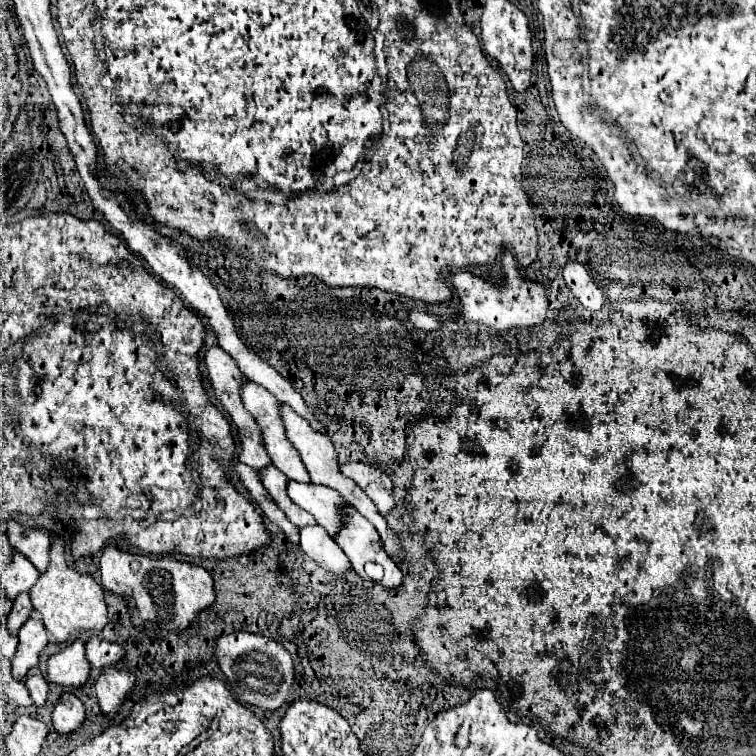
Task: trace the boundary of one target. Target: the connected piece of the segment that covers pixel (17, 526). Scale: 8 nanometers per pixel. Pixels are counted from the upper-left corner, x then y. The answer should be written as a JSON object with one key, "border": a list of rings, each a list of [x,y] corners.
{"border":[[[9,521],[9,539],[13,547],[25,555],[39,573],[43,573],[49,565],[49,549],[51,549],[51,535],[47,529],[29,529],[21,523]]]}

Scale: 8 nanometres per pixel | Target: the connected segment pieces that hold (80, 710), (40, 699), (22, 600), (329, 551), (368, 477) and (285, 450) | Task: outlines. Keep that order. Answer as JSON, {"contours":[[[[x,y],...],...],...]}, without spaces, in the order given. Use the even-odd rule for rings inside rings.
{"contours":[[[[63,693],[53,711],[53,727],[57,733],[73,733],[85,721],[85,707],[73,693]]],[[[33,667],[25,677],[25,687],[29,689],[35,705],[45,705],[47,693],[49,693],[49,681],[43,677],[39,667]]],[[[21,593],[15,601],[13,601],[13,609],[11,609],[11,615],[9,615],[9,621],[7,621],[7,629],[11,635],[17,635],[21,625],[33,615],[33,605],[31,605],[31,599],[29,599],[29,593]]],[[[319,525],[301,529],[301,549],[325,571],[331,571],[335,575],[351,571],[351,563],[347,555]]],[[[345,463],[341,465],[341,471],[343,475],[351,477],[373,499],[381,513],[389,513],[395,507],[393,483],[383,471],[365,463]]],[[[247,381],[247,383],[243,385],[243,389],[241,389],[241,399],[243,399],[245,409],[255,417],[255,421],[259,423],[259,427],[261,427],[261,431],[263,431],[263,443],[265,443],[265,447],[267,447],[267,453],[269,453],[273,465],[275,465],[281,473],[285,473],[289,479],[295,479],[295,481],[299,481],[299,483],[309,483],[311,479],[309,479],[309,475],[307,475],[307,469],[303,467],[303,461],[299,459],[299,453],[295,451],[295,447],[291,445],[291,441],[287,439],[287,435],[285,435],[285,431],[283,431],[283,419],[281,419],[281,415],[279,415],[279,405],[281,405],[281,403],[279,403],[269,391],[263,391],[263,387],[259,387],[259,385],[253,383],[253,381]]]]}

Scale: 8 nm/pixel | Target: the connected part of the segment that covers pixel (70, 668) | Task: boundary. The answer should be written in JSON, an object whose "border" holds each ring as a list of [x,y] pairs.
{"border":[[[81,641],[65,647],[63,651],[55,653],[47,661],[47,677],[57,685],[67,685],[71,689],[83,687],[89,679],[91,665],[85,657],[85,647]]]}

